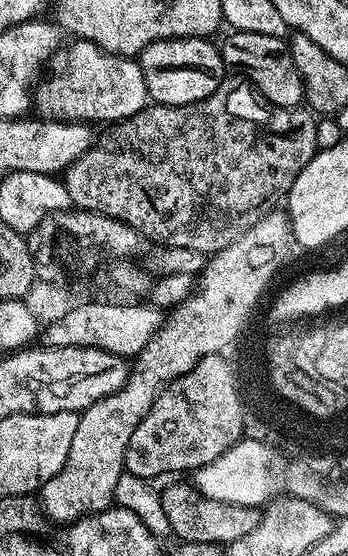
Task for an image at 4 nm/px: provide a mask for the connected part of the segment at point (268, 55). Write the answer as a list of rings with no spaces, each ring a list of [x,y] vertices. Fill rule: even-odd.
[[[237,30],[229,34],[231,36],[226,41],[221,41],[220,51],[223,64],[235,77],[249,82],[266,103],[273,104],[276,108],[297,108],[303,103],[302,79],[283,37]]]

